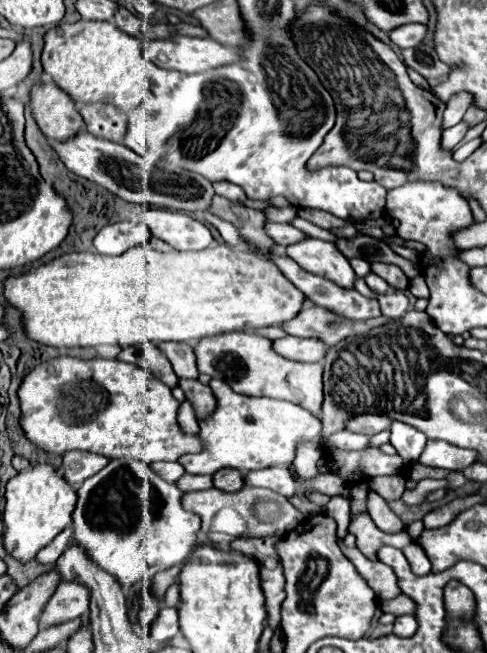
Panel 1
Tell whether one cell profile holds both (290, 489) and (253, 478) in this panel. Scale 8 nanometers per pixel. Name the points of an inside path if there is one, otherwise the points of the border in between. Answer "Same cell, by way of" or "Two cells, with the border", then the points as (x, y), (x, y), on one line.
Same cell, by way of (266, 475)

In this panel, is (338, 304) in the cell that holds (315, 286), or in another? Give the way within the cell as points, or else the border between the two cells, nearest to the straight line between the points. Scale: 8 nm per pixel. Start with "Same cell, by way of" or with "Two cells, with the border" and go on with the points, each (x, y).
Same cell, by way of (328, 292)

